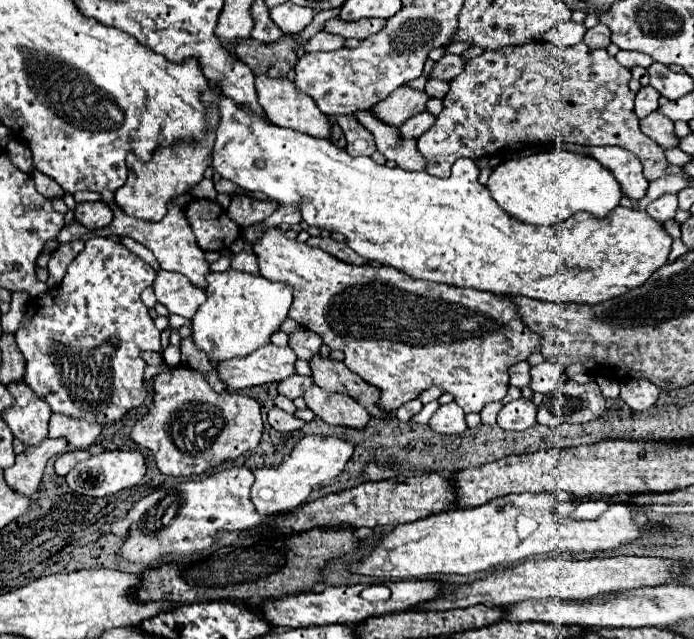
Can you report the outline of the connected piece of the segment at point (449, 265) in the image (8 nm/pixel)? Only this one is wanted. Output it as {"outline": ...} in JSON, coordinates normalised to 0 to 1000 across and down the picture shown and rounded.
{"outline":[[[316,149],[313,155],[313,174],[316,174],[316,192],[310,199],[310,233],[307,233],[307,264],[321,277],[330,280],[336,286],[341,286],[344,293],[356,296],[356,299],[376,299],[382,302],[388,311],[399,315],[402,321],[428,321],[437,346],[448,355],[460,355],[463,362],[474,362],[474,365],[491,365],[497,368],[503,387],[509,393],[514,393],[520,402],[526,402],[529,408],[540,408],[549,415],[561,415],[569,418],[581,427],[586,427],[595,437],[612,437],[612,440],[627,440],[627,443],[644,443],[653,449],[682,449],[682,452],[693,452],[693,455],[705,455],[705,459],[716,459],[716,462],[756,462],[765,468],[777,468],[777,471],[811,471],[811,474],[869,474],[878,468],[886,468],[921,446],[929,443],[932,433],[938,433],[941,424],[947,424],[952,415],[961,412],[964,393],[967,393],[967,371],[955,362],[955,352],[947,349],[941,340],[935,340],[932,333],[921,333],[915,327],[901,327],[901,324],[886,324],[886,330],[880,330],[880,336],[875,343],[852,343],[852,336],[826,336],[823,343],[803,349],[800,355],[765,355],[756,352],[745,343],[739,343],[736,336],[731,336],[716,318],[713,311],[705,305],[705,296],[699,290],[690,286],[690,271],[693,264],[687,261],[687,255],[676,246],[664,246],[656,252],[650,274],[647,277],[627,277],[618,274],[612,268],[584,268],[578,261],[558,261],[558,258],[546,258],[540,255],[535,246],[506,246],[500,239],[500,233],[486,230],[477,221],[468,218],[457,218],[457,214],[445,214],[442,208],[431,208],[425,202],[414,202],[414,199],[402,199],[393,189],[388,189],[382,180],[367,180],[362,177],[356,167],[339,161],[336,155]]]}

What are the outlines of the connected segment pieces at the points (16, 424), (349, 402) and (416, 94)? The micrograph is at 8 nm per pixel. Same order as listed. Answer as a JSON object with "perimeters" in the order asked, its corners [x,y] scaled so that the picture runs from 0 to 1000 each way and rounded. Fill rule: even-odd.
{"perimeters":[[[[22,599],[13,612],[22,621],[22,634],[4,646],[4,659],[13,665],[16,678],[39,700],[68,687],[68,665],[73,653],[68,631],[62,631],[62,624],[56,624],[36,599]]],[[[457,603],[448,606],[448,612],[439,612],[437,621],[442,637],[474,665],[526,671],[535,656],[526,637],[520,637],[512,624],[488,615],[471,615]]],[[[575,136],[558,155],[546,158],[537,171],[540,171],[540,180],[546,180],[555,192],[575,199],[595,180],[612,174],[612,164],[618,155],[621,152],[612,142],[601,142],[592,136]]]]}

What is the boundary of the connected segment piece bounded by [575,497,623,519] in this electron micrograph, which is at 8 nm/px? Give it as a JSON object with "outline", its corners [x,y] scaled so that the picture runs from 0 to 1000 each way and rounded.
{"outline":[[[878,778],[878,781],[860,781],[860,784],[840,784],[837,793],[829,800],[829,812],[857,812],[872,800],[875,787],[880,784],[898,784],[898,781]]]}

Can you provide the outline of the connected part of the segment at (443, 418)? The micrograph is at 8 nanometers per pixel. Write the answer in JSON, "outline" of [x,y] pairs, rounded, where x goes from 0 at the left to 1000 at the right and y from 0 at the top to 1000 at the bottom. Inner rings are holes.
{"outline":[[[650,628],[633,637],[633,643],[621,653],[618,668],[633,681],[664,681],[673,671],[670,646],[656,628]]]}

